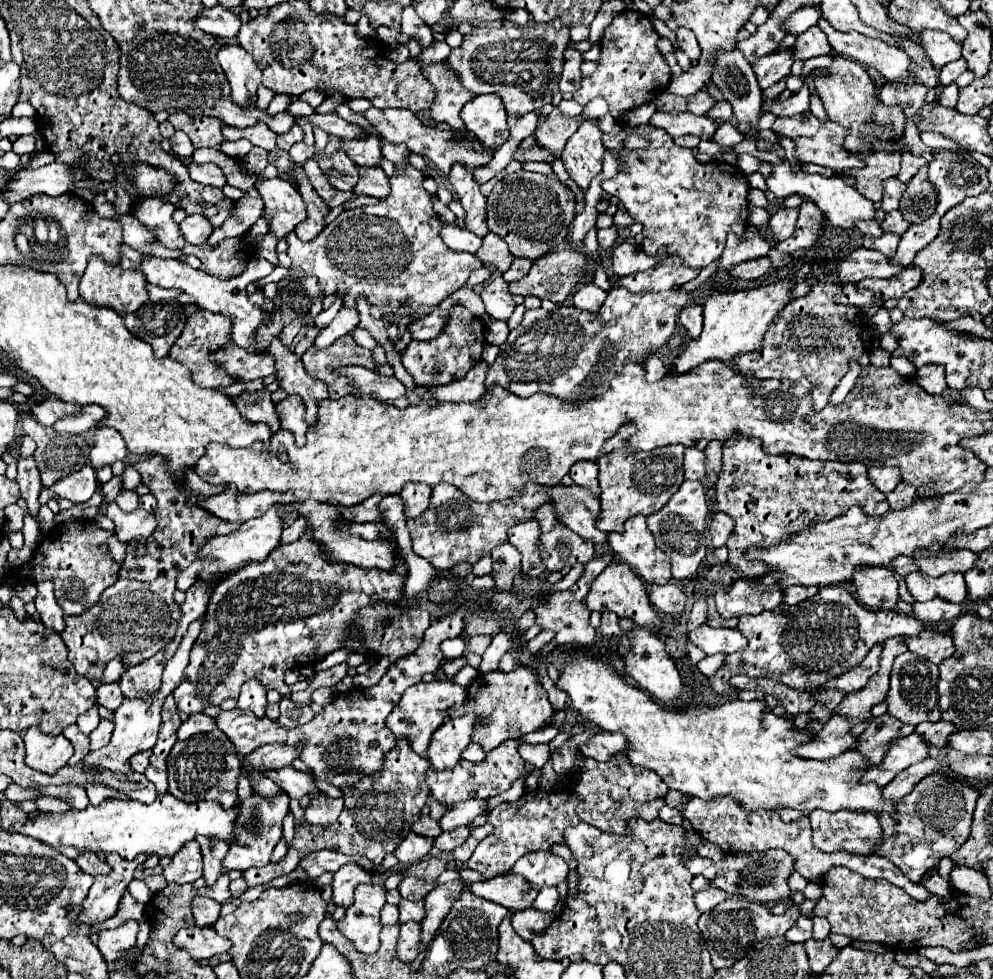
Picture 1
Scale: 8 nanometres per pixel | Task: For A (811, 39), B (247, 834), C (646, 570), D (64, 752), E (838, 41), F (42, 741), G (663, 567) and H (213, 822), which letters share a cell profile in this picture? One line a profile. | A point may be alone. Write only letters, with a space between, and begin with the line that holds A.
A
B
C G
D F
E
H

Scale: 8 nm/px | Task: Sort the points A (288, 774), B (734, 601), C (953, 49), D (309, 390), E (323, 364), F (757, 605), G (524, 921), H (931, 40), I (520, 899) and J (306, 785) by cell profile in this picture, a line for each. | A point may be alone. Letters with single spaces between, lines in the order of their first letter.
A J
B F
C H
D
E
G
I

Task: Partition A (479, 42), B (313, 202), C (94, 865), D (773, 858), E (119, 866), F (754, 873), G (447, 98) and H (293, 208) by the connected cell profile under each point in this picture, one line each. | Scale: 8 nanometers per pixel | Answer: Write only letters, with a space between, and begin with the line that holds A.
A
B
C
D F
E
G
H

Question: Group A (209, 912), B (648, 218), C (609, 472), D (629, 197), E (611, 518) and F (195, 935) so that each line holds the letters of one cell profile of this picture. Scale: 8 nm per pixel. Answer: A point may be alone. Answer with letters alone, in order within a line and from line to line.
A
B D
C E
F

